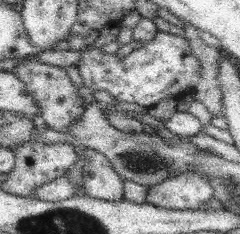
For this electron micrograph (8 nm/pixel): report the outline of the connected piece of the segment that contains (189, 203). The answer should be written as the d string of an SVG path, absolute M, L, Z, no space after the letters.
M184 172L150 187L146 203L156 207L195 210L208 203L213 194L208 178L201 176L200 172Z

